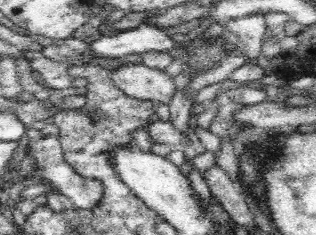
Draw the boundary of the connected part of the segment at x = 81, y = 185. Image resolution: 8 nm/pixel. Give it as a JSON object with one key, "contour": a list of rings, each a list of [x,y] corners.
{"contour":[[[44,137],[41,140],[30,142],[27,152],[34,153],[37,165],[36,170],[41,171],[42,175],[40,182],[47,183],[49,187],[52,187],[61,195],[69,197],[77,209],[95,210],[101,204],[101,199],[105,195],[103,182],[97,178],[86,178],[82,174],[78,174],[75,168],[65,159],[64,150],[58,138]]]}

